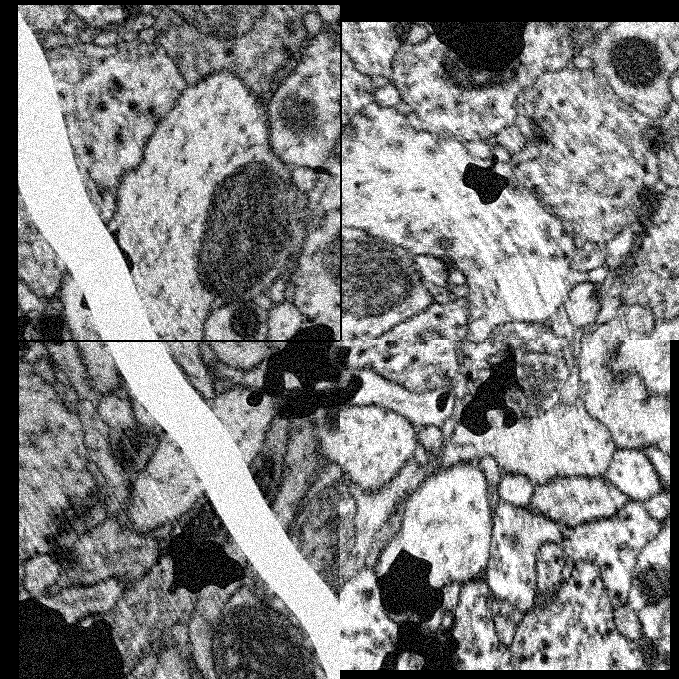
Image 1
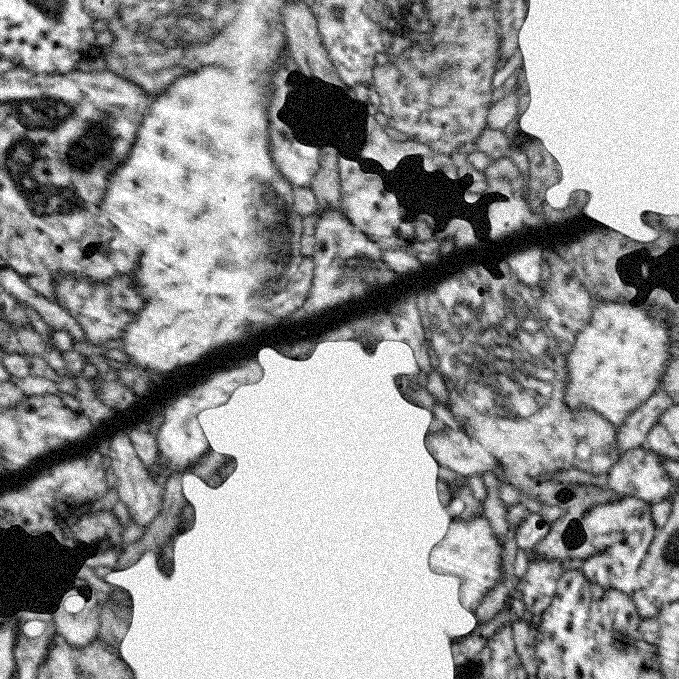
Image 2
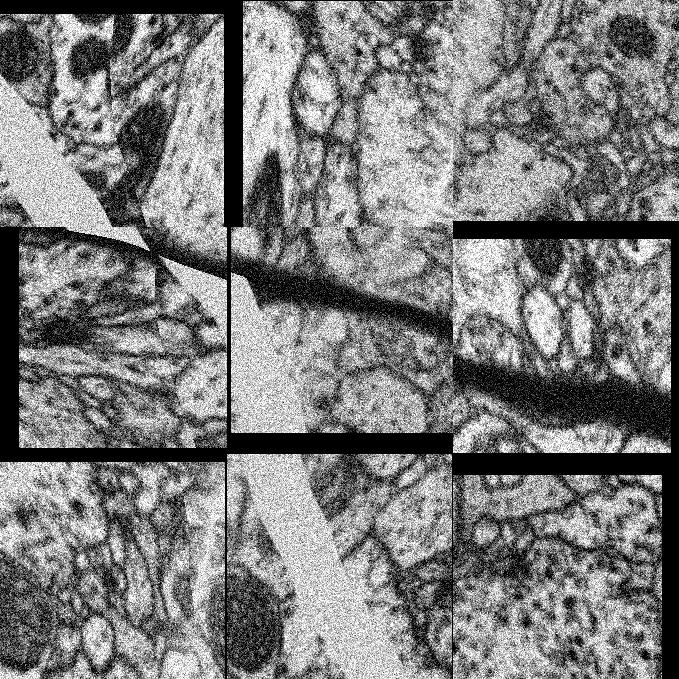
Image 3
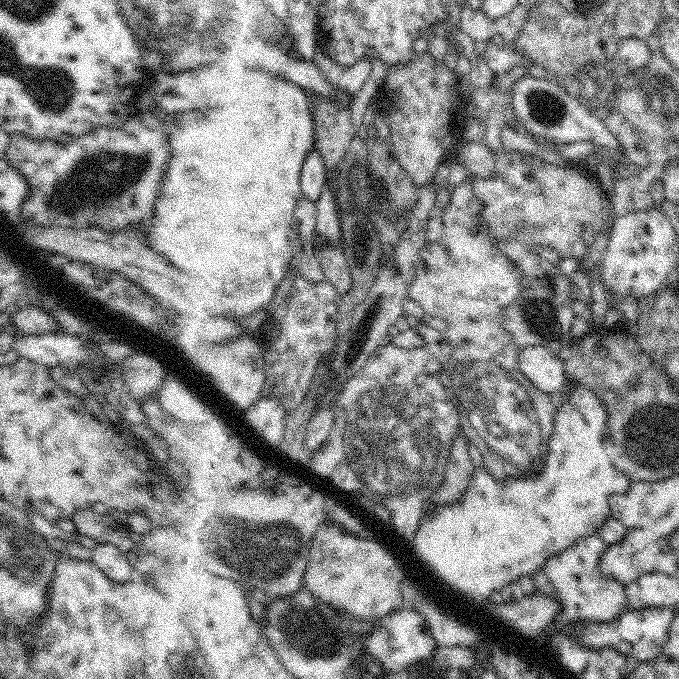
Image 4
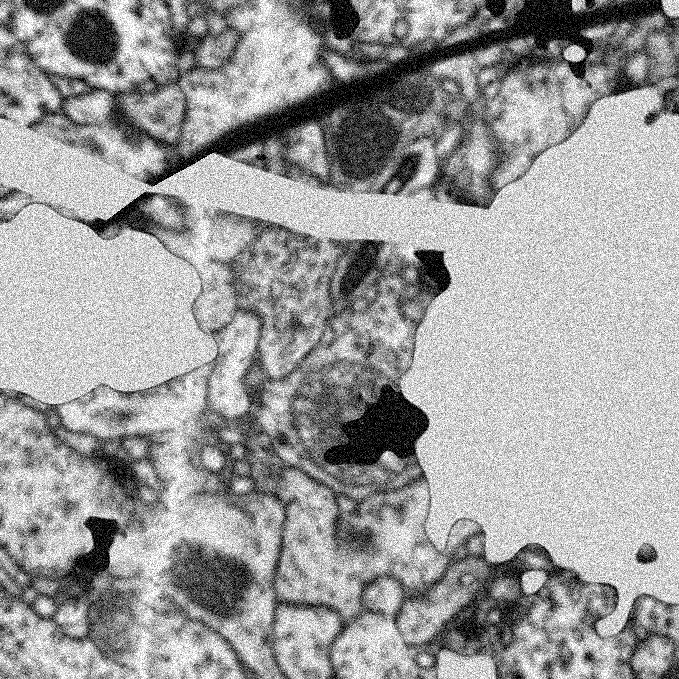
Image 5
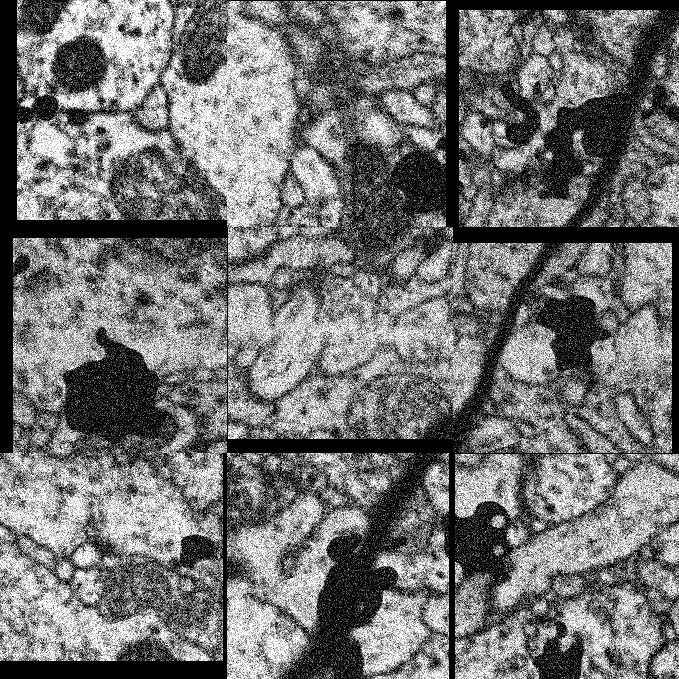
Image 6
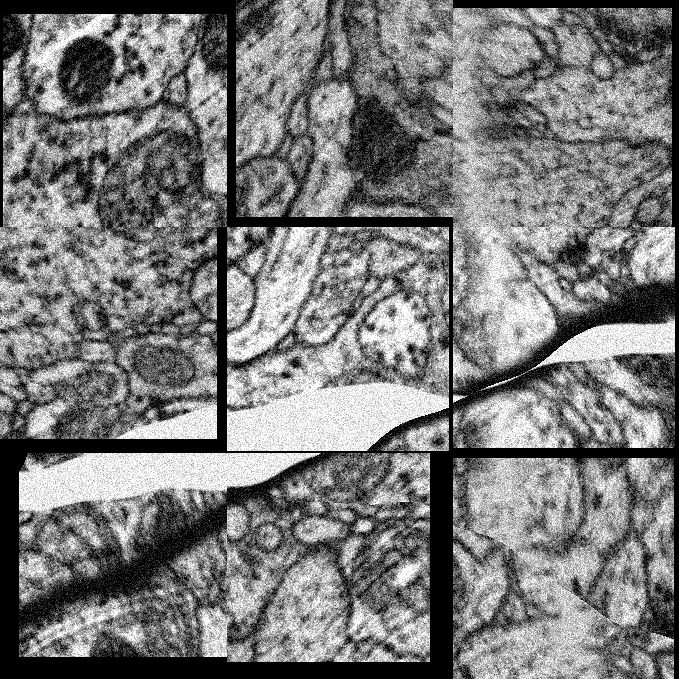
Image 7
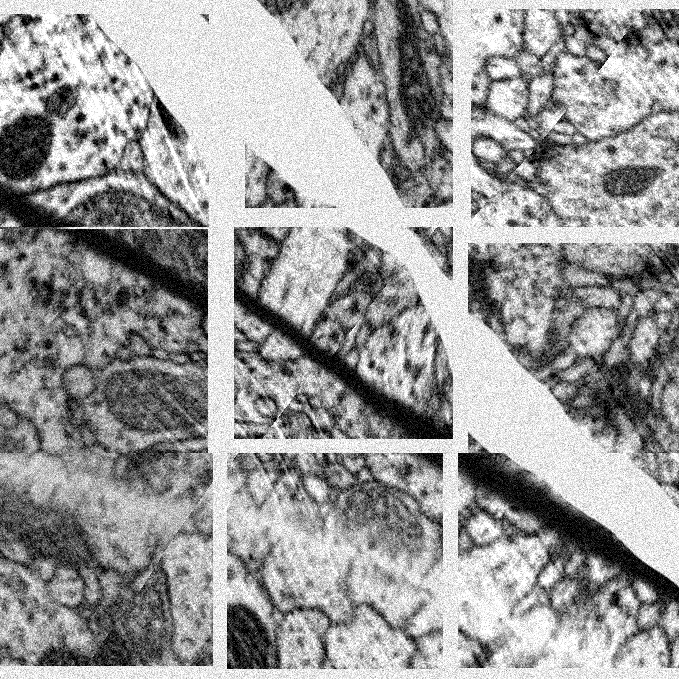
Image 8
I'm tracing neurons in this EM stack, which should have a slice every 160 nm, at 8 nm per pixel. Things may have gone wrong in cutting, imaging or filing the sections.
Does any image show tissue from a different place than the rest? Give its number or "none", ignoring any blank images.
none

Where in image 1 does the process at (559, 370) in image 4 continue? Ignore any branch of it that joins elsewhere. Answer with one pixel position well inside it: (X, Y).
(586, 300)

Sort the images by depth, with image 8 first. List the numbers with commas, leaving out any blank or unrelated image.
8, 7, 6, 5, 4, 3, 2, 1

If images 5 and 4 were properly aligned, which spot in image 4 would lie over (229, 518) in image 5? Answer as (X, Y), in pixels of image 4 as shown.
(273, 503)

